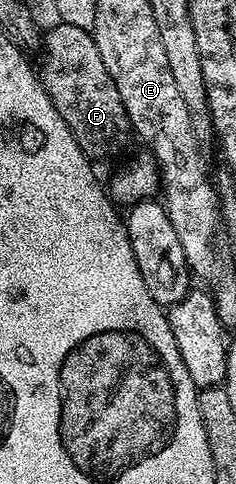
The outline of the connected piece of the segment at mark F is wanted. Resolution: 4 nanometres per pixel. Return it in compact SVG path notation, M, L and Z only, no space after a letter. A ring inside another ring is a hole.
M58 22L57 27L46 30L43 35L43 52L45 56L39 63L41 84L45 86L45 92L51 97L55 109L59 109L59 117L67 121L67 129L75 137L79 149L90 161L97 159L109 159L117 155L129 143L131 128L127 109L123 105L123 97L119 97L119 89L115 89L115 81L111 81L111 73L107 73L107 65L103 65L103 57L99 57L99 45L95 45L92 34L75 25Z

